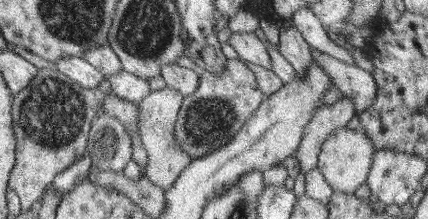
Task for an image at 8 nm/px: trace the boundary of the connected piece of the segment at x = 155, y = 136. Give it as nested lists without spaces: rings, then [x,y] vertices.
[[[164,87],[149,91],[137,104],[137,130],[139,139],[146,153],[145,176],[154,186],[161,189],[170,188],[179,175],[191,162],[183,148],[174,144],[173,130],[183,96],[173,88]]]

